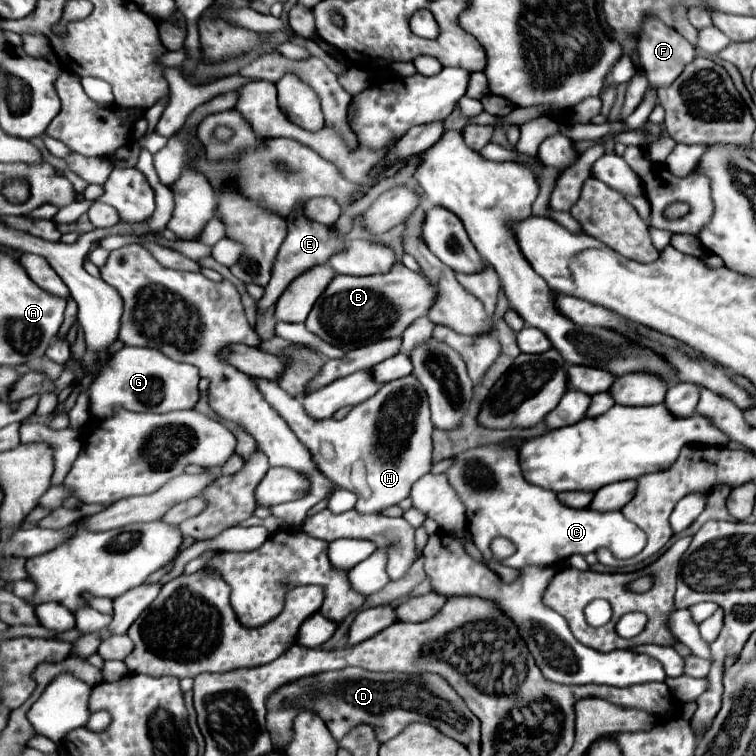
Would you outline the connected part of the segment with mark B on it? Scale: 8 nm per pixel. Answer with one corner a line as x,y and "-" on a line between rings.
395,263
387,273
365,277
337,275
317,299
305,325
323,341
343,347
343,351
351,351
371,345
371,341
399,337
411,321
427,315
431,305
435,305
435,299
437,289
427,277
407,269
403,263

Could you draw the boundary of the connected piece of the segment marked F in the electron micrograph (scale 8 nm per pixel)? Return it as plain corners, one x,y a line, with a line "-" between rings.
651,17
649,21
645,21
647,25
643,25
643,37
639,41
639,53
641,53
641,67
649,79
649,89
661,89
661,87
669,87
683,71
683,65
691,63
697,57
695,47
681,37
675,29
669,29
667,25
663,25
659,19

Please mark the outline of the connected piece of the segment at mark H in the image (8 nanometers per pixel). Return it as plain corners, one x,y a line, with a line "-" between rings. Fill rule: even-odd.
415,375
385,383
377,395
355,405
341,421
335,421
333,417
313,419
305,413
301,399
287,395
277,383
261,379
255,379
255,383
269,405
309,449
321,471
327,467
329,457
335,457
333,463
329,463
329,477
337,487
349,489
357,495
355,509
359,513
379,513
385,507
397,505
409,495
413,483
431,471
433,423
429,419
427,393
423,393
423,385
419,385
-
327,445
331,445
333,451

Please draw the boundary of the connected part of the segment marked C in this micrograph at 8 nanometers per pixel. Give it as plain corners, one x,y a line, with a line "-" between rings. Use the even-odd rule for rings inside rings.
483,445
483,447
471,449
471,451
465,451
459,457
455,457
455,463
447,471
447,477
449,477
449,483
455,487
457,495
461,497
461,501
465,503
467,527
473,535
474,545
485,557
485,561
491,561
489,545
495,537
507,537
515,543
517,551
511,557
501,561
501,565
515,567
515,569
521,569
525,565
553,565
575,553
581,553
581,555
593,553
599,547
607,547
615,557
627,559
645,547
645,533
635,523
627,521
621,511
593,511
589,507
587,509
569,509
567,505
563,505
557,499
555,493
551,493
547,489
539,489
535,485
527,485
523,481
521,469
519,469
517,451
511,447
505,449
503,445
-
497,503
499,503
499,515
489,515
489,511
493,507
497,507

